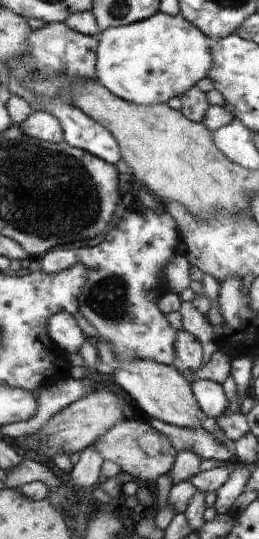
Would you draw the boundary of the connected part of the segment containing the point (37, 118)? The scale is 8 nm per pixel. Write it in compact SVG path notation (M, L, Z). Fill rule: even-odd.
M35 110L19 125L21 131L32 138L55 143L64 141L59 120L51 112Z

